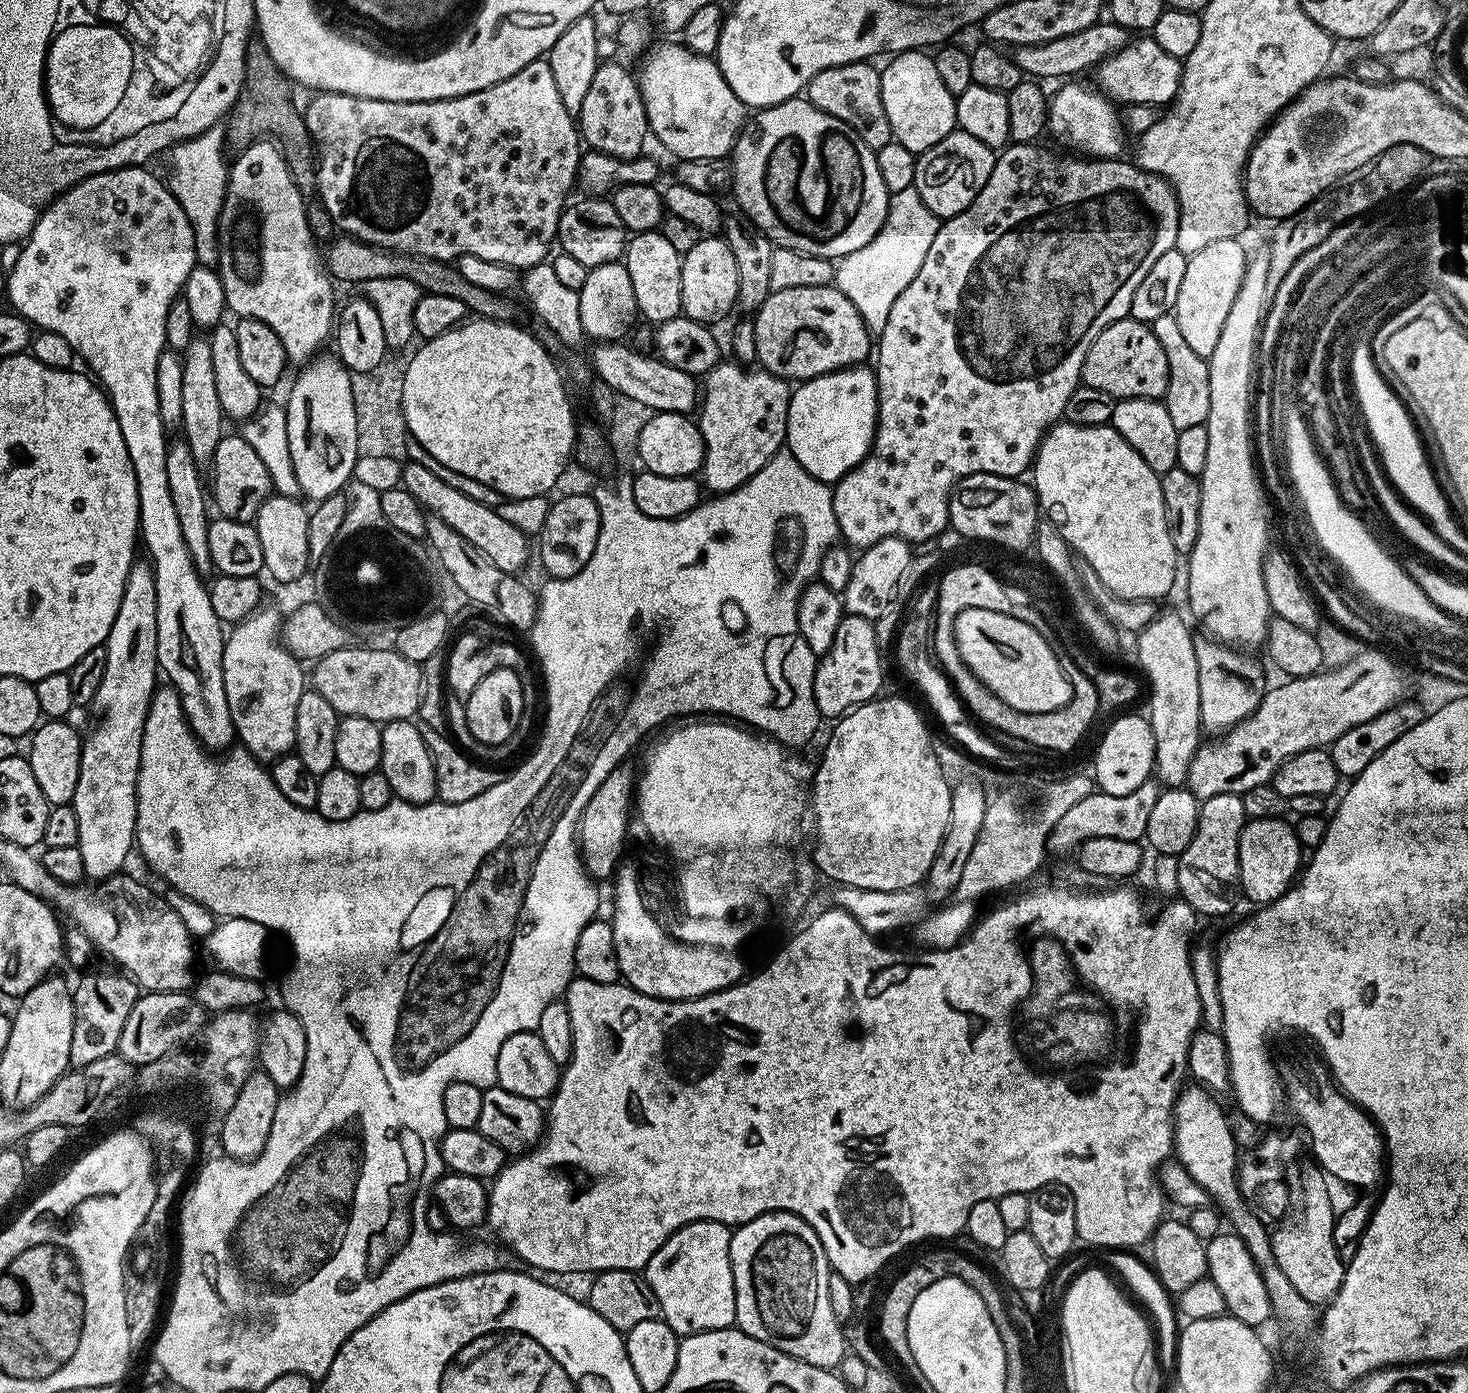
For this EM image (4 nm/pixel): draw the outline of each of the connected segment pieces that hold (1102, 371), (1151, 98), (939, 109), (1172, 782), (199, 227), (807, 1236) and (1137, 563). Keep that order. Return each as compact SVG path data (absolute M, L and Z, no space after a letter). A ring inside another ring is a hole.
M1125 318L1106 326L1098 338L1086 350L1086 362L1082 362L1081 381L1086 386L1106 390L1106 394L1117 400L1146 398L1158 400L1166 394L1168 367L1162 342L1154 338L1151 327L1143 320Z
M1150 38L1133 39L1125 48L1118 50L1113 56L1107 56L1102 63L1095 66L1094 84L1109 100L1120 106L1130 104L1168 106L1178 94L1183 73L1182 61L1174 58L1174 54L1166 54L1166 50L1158 46L1158 42Z
M927 51L897 52L889 60L888 65L883 65L880 81L882 106L886 106L895 143L917 154L930 150L957 127L956 97L946 90L936 61Z
M1161 611L1135 640L1140 668L1148 675L1152 687L1152 713L1147 713L1146 719L1154 734L1154 776L1164 788L1183 788L1188 782L1190 762L1194 762L1194 754L1202 743L1194 632L1184 625L1178 613Z
M220 124L208 127L203 134L183 140L173 145L170 150L171 178L168 178L168 185L190 221L194 232L196 260L203 267L211 267L218 260L216 222L228 180L228 164L226 160L224 162L223 128L224 126Z
M766 1212L732 1232L735 1327L810 1366L829 1370L846 1355L842 1321L830 1307L828 1255L818 1234L794 1212Z
M1067 422L1053 424L1044 436L1040 449L1036 452L1036 459L1032 461L1030 480L1035 487L1039 507L1043 511L1044 508L1048 511L1045 512L1047 519L1056 525L1056 528L1062 534L1062 538L1066 538L1066 542L1072 547L1073 553L1083 563L1094 566L1094 574L1098 574L1098 578L1102 578L1104 585L1115 596L1159 601L1160 596L1166 595L1171 590L1172 583L1176 580L1178 557L1174 550L1174 542L1170 542L1170 530L1166 526L1166 502L1162 502L1160 476L1153 468L1146 466L1142 454L1138 454L1138 450L1134 450L1134 446L1130 446L1130 442L1126 442L1126 438L1122 438L1122 434L1118 434L1118 430L1113 428L1111 423L1099 424L1098 426L1082 426L1081 424L1069 424Z

